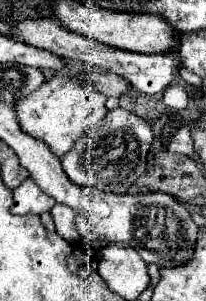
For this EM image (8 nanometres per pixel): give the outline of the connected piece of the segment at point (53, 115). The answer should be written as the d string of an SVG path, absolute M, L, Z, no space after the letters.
M55 75L53 79L45 81L37 91L17 103L17 119L27 135L47 143L47 147L61 159L65 153L69 153L77 139L85 135L85 131L105 119L105 101L107 99L97 93L89 83L81 85L67 75Z

